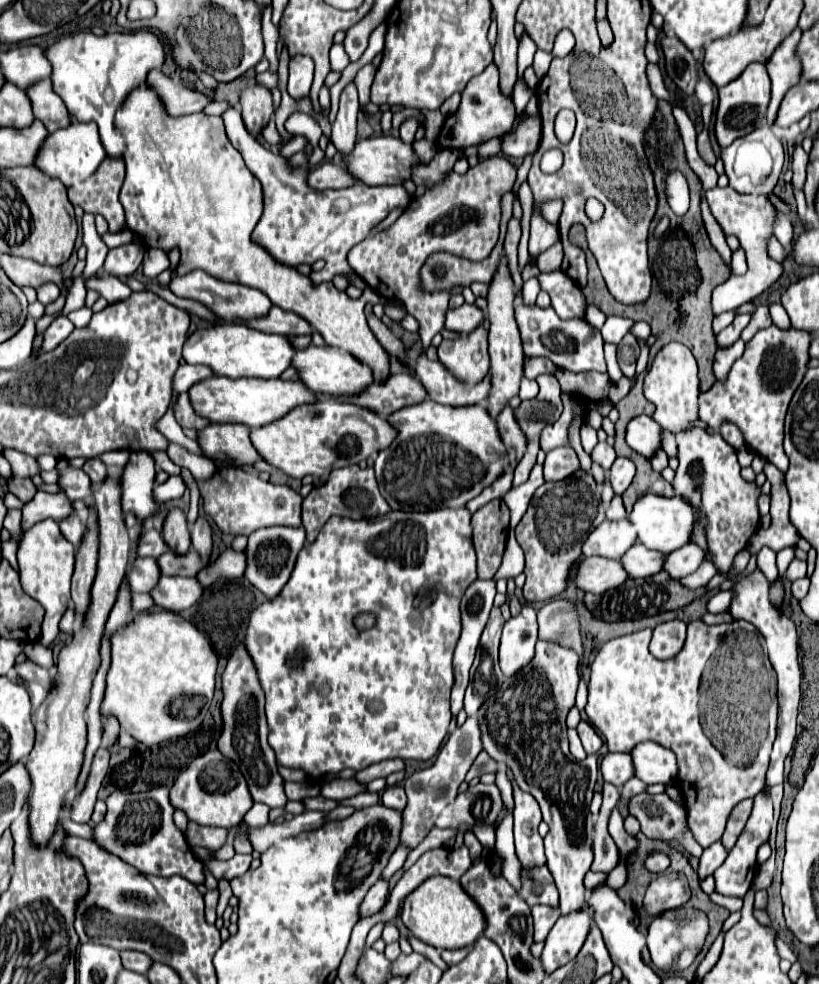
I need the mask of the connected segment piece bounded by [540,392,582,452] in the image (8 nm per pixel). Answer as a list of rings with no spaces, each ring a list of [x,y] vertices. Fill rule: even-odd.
[[[562,392],[561,398],[564,408],[560,420],[556,420],[554,424],[550,424],[550,426],[546,426],[546,428],[542,430],[540,448],[542,448],[544,452],[550,452],[550,450],[556,448],[556,446],[568,444],[568,426],[570,426],[572,414],[574,414],[574,412],[582,414],[582,408],[578,408],[578,406],[574,404],[574,400],[565,392]]]

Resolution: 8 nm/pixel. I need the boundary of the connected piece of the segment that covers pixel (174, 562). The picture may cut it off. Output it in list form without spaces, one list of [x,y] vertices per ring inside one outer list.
[[[194,548],[186,556],[176,556],[174,552],[164,552],[156,558],[160,572],[166,576],[194,576],[200,568],[204,568],[204,562],[196,554]]]

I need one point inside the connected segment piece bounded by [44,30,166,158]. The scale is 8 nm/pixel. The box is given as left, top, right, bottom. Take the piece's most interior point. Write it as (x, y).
(93, 75)

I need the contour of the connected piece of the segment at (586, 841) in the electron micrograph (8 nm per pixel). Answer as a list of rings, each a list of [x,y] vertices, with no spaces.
[[[538,642],[534,660],[512,678],[512,684],[502,684],[494,696],[490,696],[482,704],[482,748],[494,758],[496,762],[504,762],[508,770],[512,770],[514,780],[520,790],[532,794],[542,810],[544,822],[550,826],[546,834],[546,858],[548,870],[554,878],[554,884],[560,894],[560,912],[570,914],[584,908],[584,874],[590,870],[592,864],[592,832],[594,832],[594,816],[590,814],[588,806],[592,800],[596,772],[598,772],[598,758],[604,754],[602,750],[594,756],[588,756],[588,766],[580,768],[580,762],[568,750],[566,738],[566,714],[574,706],[574,696],[578,688],[578,654],[574,650],[562,648],[550,642]]]

